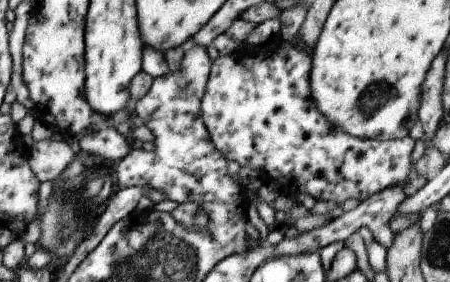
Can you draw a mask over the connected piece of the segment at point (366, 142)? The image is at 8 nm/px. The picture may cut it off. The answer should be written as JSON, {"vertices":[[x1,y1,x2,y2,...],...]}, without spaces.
{"vertices":[[277,35,274,37,273,41,259,47,257,50,244,50,231,55,218,56,212,61,208,80,206,81,204,92,200,99,199,111,203,125,210,137,209,140,215,146,215,149,220,151,225,159,236,161,240,166,246,165,252,169,263,167,263,169,271,175,271,180,275,181,278,187,283,189,283,193,285,194,298,194,299,192,308,193,315,201,332,201,335,202,337,206,341,206,345,199,363,201,370,195,386,187,403,183,412,169,412,164,409,163,409,155,411,155,414,140,408,135,400,140,382,142,370,140,369,138,357,139,347,135,347,133,341,130,335,129,326,120,326,117,320,111,316,110,309,93,308,75,310,70,310,51,311,50,307,50,296,37,291,39,290,42,283,42,279,35]]}

